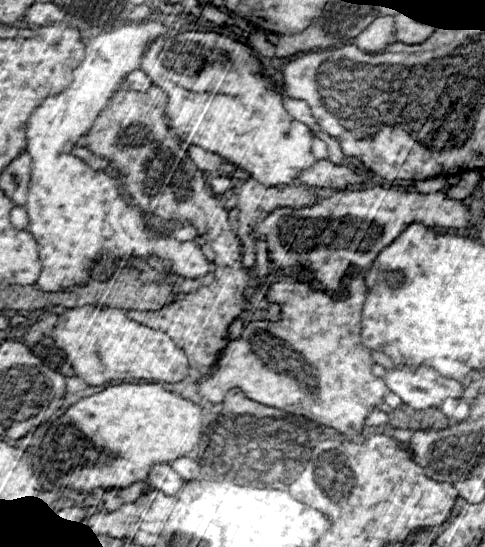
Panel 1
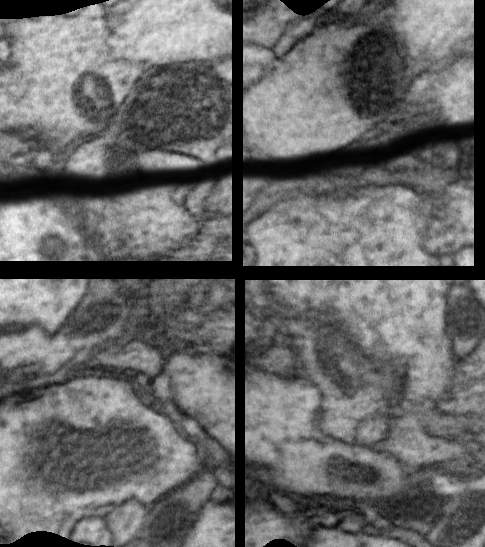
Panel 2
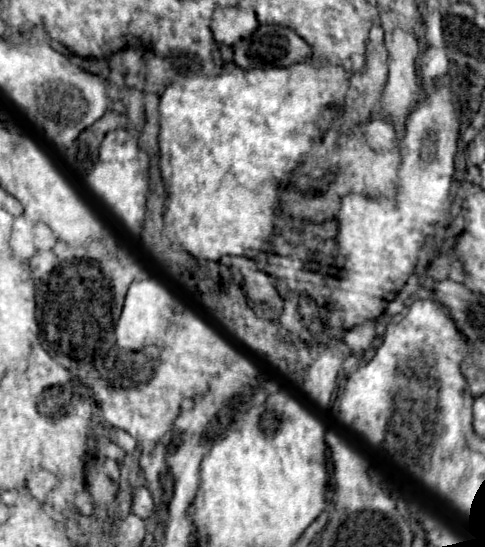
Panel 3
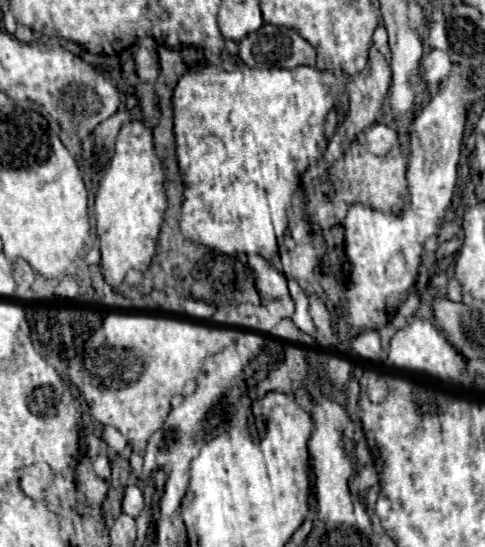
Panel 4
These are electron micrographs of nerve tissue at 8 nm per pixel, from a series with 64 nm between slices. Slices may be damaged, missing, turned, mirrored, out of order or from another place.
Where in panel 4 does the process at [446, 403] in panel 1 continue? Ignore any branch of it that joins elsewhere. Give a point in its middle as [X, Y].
[133, 504]

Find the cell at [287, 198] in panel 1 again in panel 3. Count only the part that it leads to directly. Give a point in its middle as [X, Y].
[290, 271]

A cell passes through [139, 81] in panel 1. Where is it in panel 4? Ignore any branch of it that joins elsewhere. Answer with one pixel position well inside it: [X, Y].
[379, 139]

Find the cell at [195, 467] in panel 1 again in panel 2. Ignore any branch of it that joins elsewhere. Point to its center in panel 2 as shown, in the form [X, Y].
[227, 70]

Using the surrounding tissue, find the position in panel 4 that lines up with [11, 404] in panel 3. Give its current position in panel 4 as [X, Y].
[3, 403]

